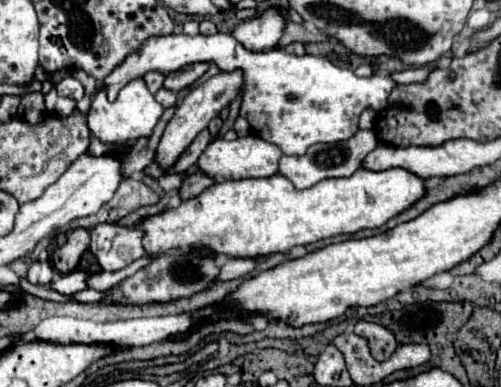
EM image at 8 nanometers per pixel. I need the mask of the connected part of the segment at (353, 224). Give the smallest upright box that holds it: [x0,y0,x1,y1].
[144,168,424,258]

